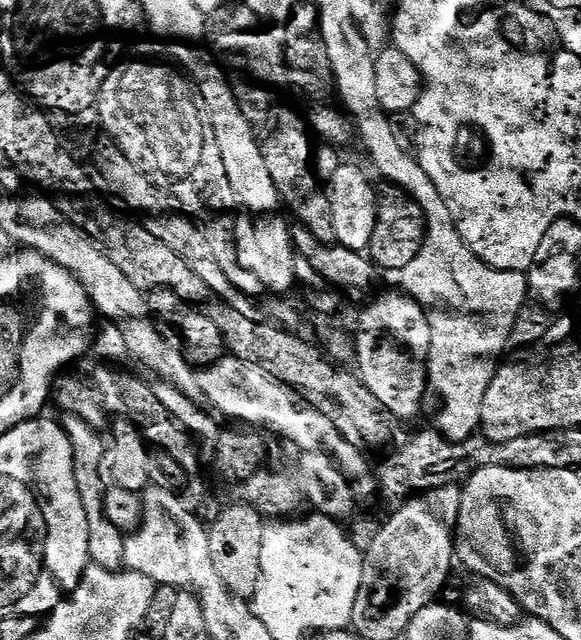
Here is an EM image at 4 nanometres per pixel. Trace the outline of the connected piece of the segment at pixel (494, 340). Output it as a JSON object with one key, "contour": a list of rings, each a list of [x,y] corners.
{"contour":[[[439,199],[431,200],[424,201],[422,205],[427,229],[421,250],[414,259],[405,260],[398,279],[404,284],[403,292],[421,305],[430,323],[426,409],[433,413],[431,424],[449,441],[460,442],[479,430],[482,399],[486,399],[486,391],[501,360],[500,352],[507,350],[510,329],[519,309],[529,300],[530,290],[525,274],[495,269],[478,259],[456,230],[456,220],[450,215],[446,203]]]}

